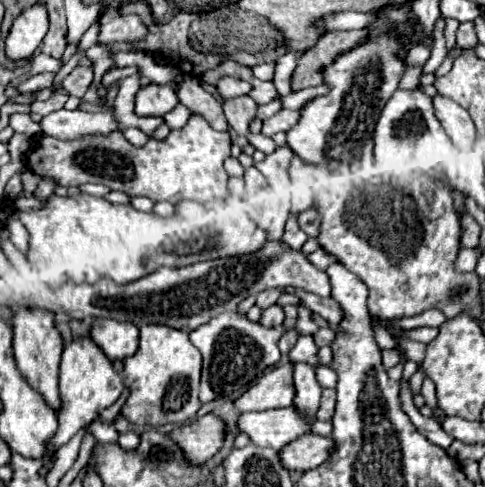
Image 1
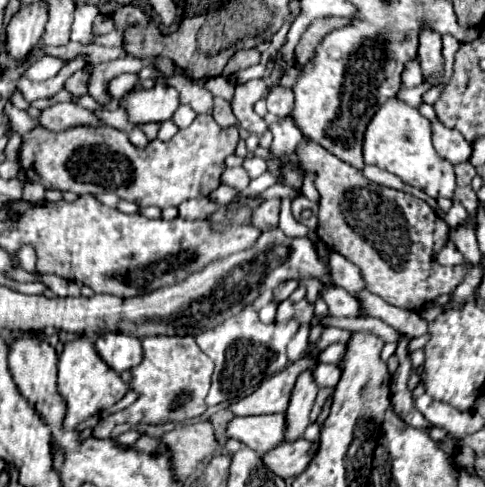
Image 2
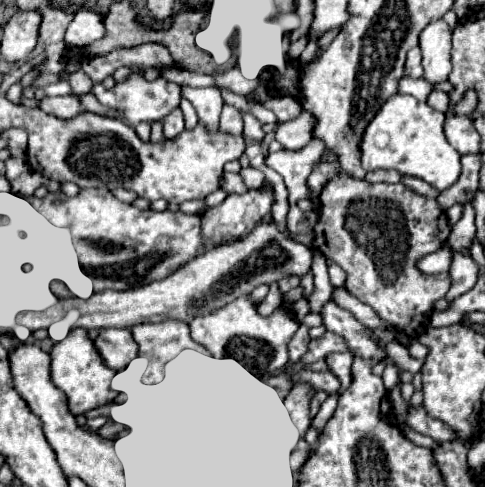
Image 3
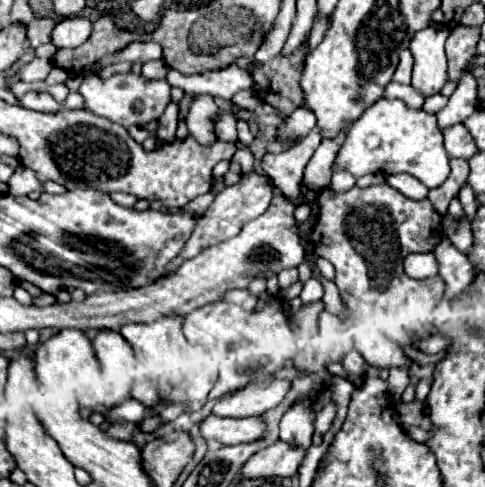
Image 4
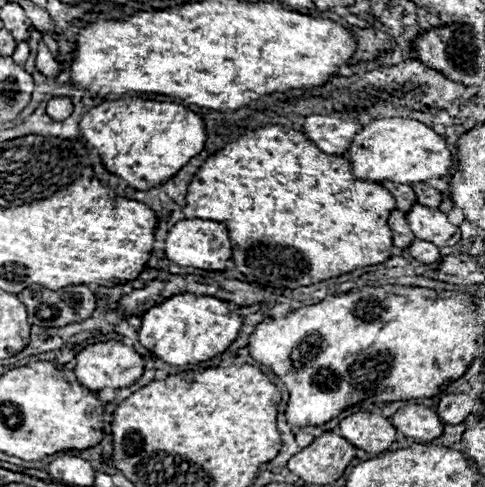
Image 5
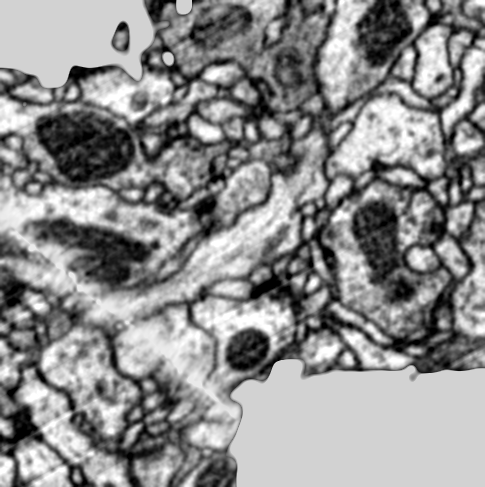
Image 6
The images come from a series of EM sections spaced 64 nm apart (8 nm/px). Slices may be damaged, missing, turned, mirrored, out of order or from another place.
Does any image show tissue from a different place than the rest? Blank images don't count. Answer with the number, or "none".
5

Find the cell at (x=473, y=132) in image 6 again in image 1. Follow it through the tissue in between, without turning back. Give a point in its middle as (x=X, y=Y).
(x=456, y=121)

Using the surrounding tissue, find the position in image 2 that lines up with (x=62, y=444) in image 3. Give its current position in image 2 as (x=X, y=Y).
(x=65, y=452)

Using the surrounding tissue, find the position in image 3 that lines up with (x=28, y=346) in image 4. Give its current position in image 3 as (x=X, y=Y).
(x=36, y=344)

